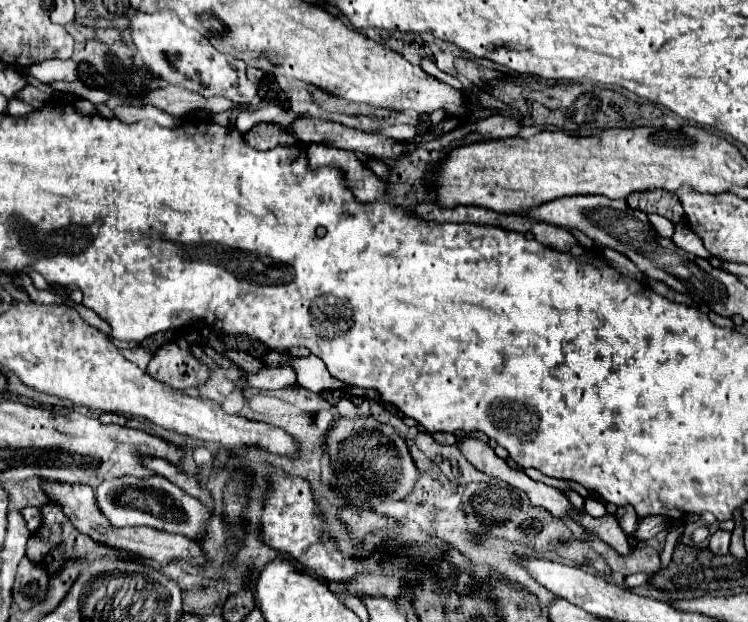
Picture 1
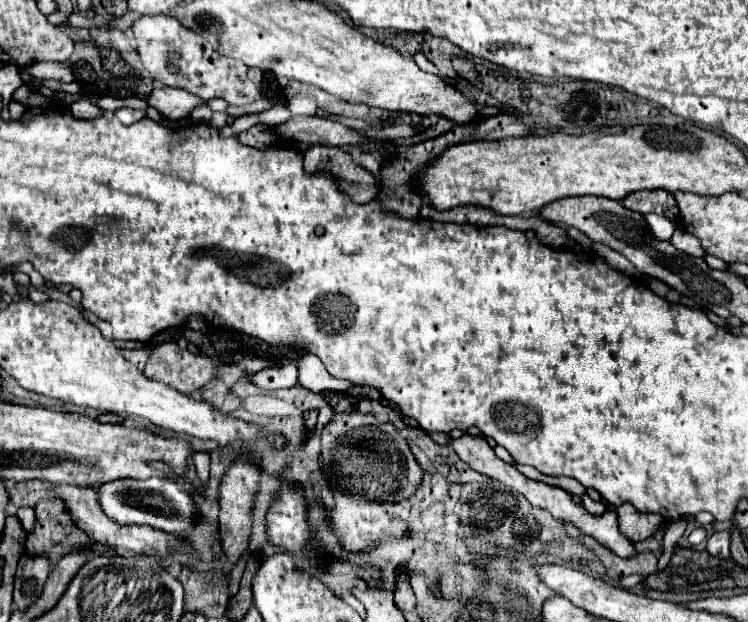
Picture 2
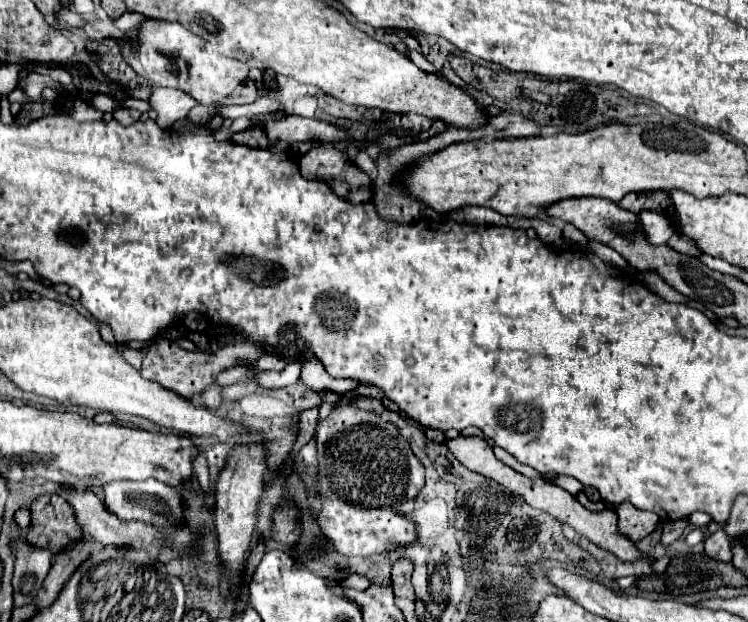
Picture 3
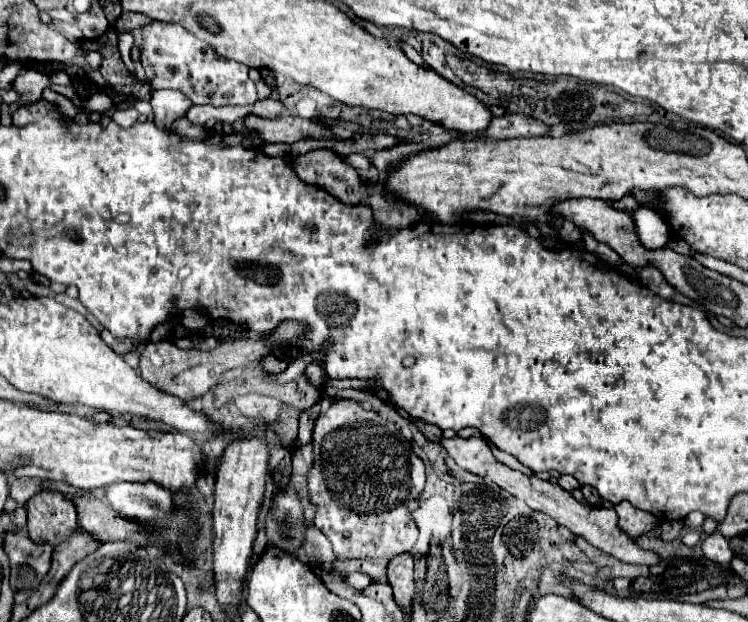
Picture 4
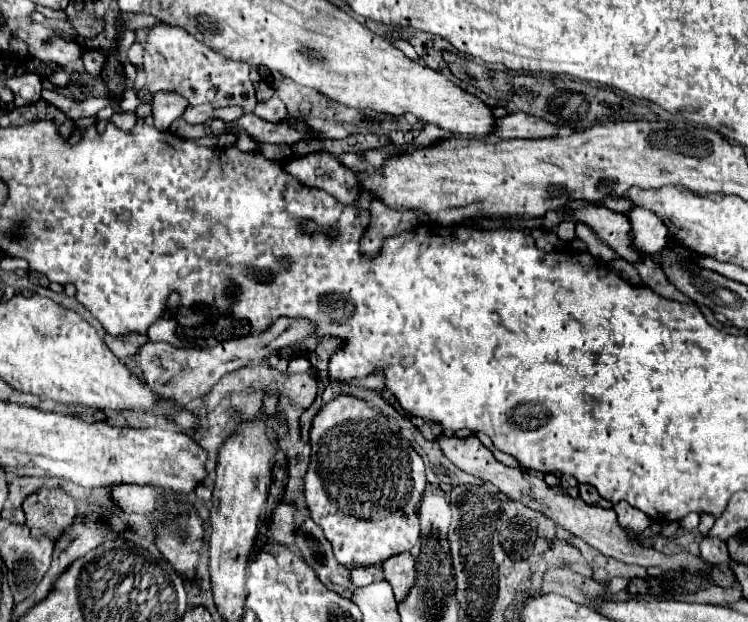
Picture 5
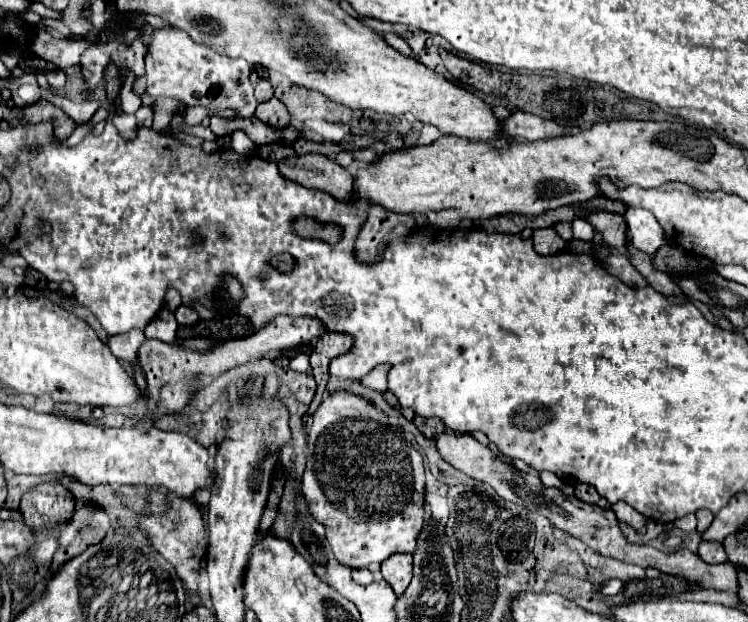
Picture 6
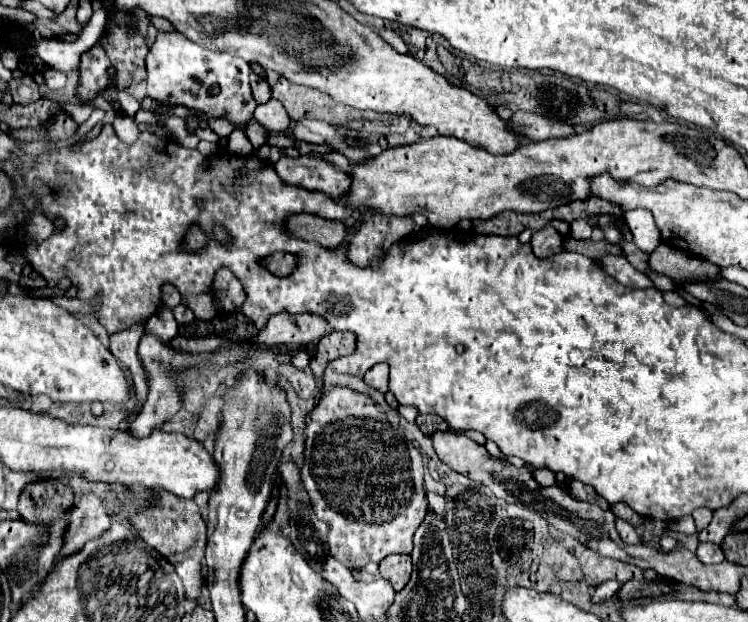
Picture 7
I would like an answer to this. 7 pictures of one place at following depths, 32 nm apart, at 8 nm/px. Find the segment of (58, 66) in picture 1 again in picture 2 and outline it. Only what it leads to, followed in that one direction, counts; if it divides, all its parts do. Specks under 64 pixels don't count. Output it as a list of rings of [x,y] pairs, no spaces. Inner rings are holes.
[[[70,62],[30,64],[30,66],[26,66],[26,72],[34,78],[50,78],[50,80],[62,80],[62,82],[70,82],[74,78]]]

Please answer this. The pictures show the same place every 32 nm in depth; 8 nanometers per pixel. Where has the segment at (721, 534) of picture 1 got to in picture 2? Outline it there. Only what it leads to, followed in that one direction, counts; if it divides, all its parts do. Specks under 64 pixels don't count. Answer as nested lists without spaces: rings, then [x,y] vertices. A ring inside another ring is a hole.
[[[726,530],[714,532],[706,542],[706,552],[710,552],[710,556],[728,560],[730,558],[730,532]]]

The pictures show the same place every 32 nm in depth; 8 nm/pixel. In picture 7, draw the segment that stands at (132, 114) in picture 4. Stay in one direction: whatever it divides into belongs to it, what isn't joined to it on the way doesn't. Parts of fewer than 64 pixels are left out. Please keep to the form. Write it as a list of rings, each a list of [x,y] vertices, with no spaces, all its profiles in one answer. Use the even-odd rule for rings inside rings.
[[[118,116],[118,118],[114,118],[112,126],[114,126],[116,136],[118,136],[124,144],[132,144],[132,142],[136,142],[138,136],[140,136],[140,128],[138,128],[138,124],[134,122],[134,118],[130,118],[130,116]]]

